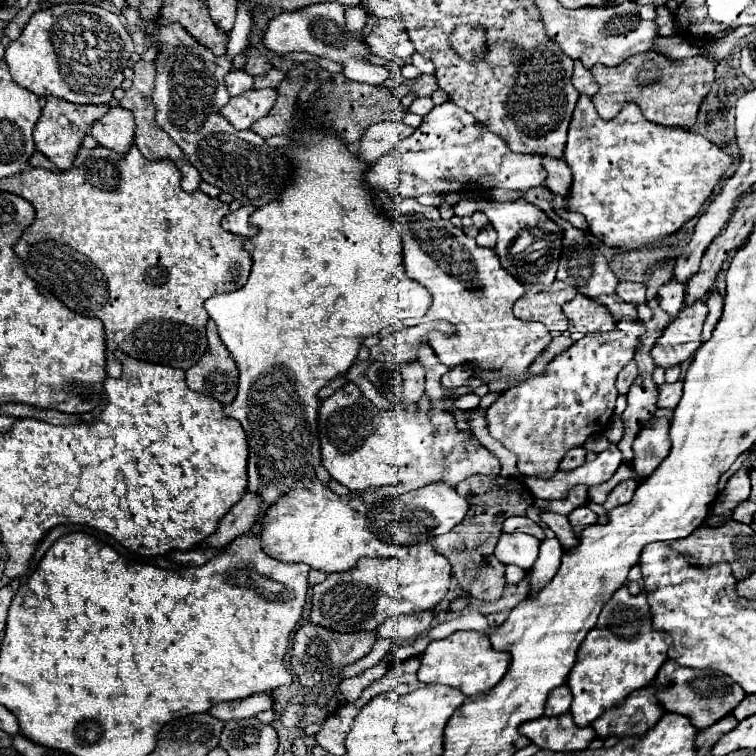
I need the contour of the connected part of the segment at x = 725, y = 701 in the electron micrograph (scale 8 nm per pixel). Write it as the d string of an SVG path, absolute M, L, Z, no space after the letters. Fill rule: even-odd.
M666 660L662 664L662 668L656 674L656 684L666 684L668 686L666 690L658 692L660 704L668 712L678 712L678 714L688 716L692 720L692 724L700 730L712 726L716 720L730 714L740 704L740 700L744 698L744 690L736 682L732 682L728 676L708 672L708 670L684 668L684 666L676 664L674 660Z

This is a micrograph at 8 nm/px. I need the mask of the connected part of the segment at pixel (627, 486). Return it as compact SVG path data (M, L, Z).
M634 478L620 482L620 484L608 494L608 498L606 498L606 502L604 502L604 508L606 508L606 510L612 510L612 508L616 508L616 506L620 506L620 504L628 504L628 502L632 500L632 496L634 496L636 486L638 486L638 480L634 480Z

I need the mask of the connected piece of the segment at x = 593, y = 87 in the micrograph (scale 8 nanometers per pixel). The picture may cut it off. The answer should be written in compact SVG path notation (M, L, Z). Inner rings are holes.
M578 60L574 62L574 74L572 74L572 84L574 88L580 92L580 94L588 94L588 96L594 96L598 92L598 84L596 80L592 78L590 70L586 70Z

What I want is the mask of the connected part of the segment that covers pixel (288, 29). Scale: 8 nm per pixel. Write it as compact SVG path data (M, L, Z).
M322 2L294 12L280 12L268 22L268 28L262 40L270 50L278 54L308 52L320 58L334 60L342 64L342 74L354 82L366 82L366 84L378 86L390 78L390 72L384 66L376 66L370 62L372 52L368 52L368 46L364 44L364 40L346 28L344 10L338 2Z

